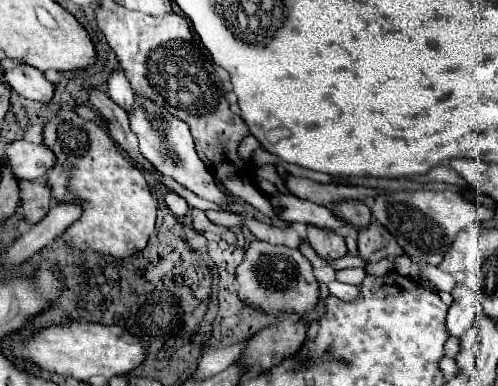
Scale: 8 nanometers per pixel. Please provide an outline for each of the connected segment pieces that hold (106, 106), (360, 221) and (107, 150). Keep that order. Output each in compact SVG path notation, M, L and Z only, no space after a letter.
M99 89L89 91L89 101L107 119L113 141L117 141L117 145L121 145L121 149L127 151L131 159L139 161L145 171L153 173L155 169L149 165L149 161L137 149L137 137L129 129L129 119L127 119L125 109L119 109L119 105L115 105L115 101L111 101L111 97L107 97L107 93L103 93Z
M341 201L333 207L333 211L341 221L353 225L357 231L365 229L371 223L371 211L361 201Z
M61 109L51 121L47 121L43 127L43 145L47 145L57 157L57 165L53 165L53 169L49 169L45 175L53 197L55 189L63 185L63 181L65 189L69 189L69 193L75 197L55 197L55 201L77 201L83 209L79 221L75 221L75 225L63 233L67 239L65 243L79 251L93 249L99 255L111 255L115 259L125 259L141 251L155 233L157 217L157 201L151 195L141 169L137 169L127 157L121 155L121 151L117 151L115 143L101 127L91 121L83 121L69 109Z

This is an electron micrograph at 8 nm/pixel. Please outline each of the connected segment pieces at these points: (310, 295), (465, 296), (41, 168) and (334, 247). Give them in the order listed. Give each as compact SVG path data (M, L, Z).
M253 241L245 251L245 259L239 265L235 277L239 283L239 297L247 305L265 313L293 311L297 315L305 315L307 311L315 309L319 301L319 285L313 275L311 263L301 255L299 249Z
M463 283L453 289L453 297L453 305L447 313L447 333L449 337L461 337L471 327L477 313L481 313L481 305L477 303L473 291L469 291Z
M13 141L5 147L5 155L9 165L11 165L11 173L15 173L15 179L39 179L45 175L45 171L53 165L55 157L49 149L45 149L43 145L35 145L35 143L27 143L27 141Z
M309 227L307 229L307 239L315 253L323 259L339 259L347 255L347 247L341 235L329 231L329 229L319 229L319 227Z

